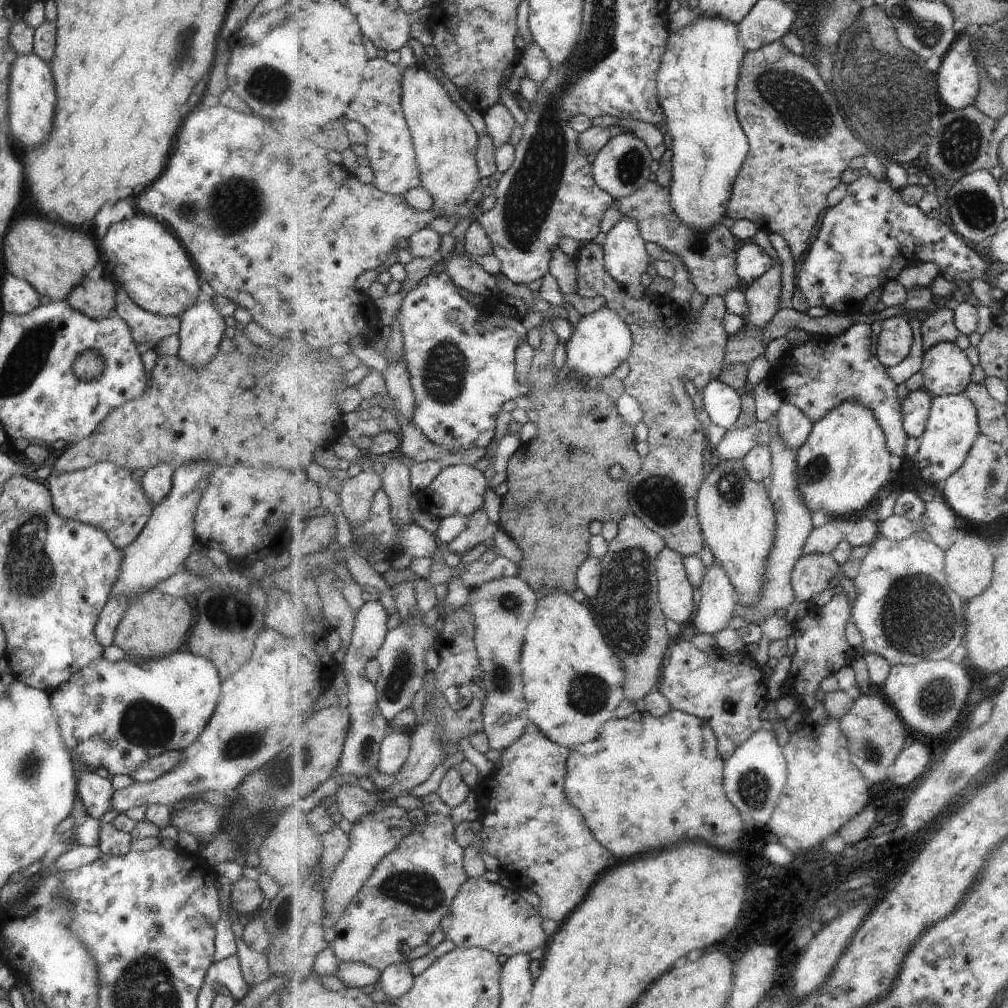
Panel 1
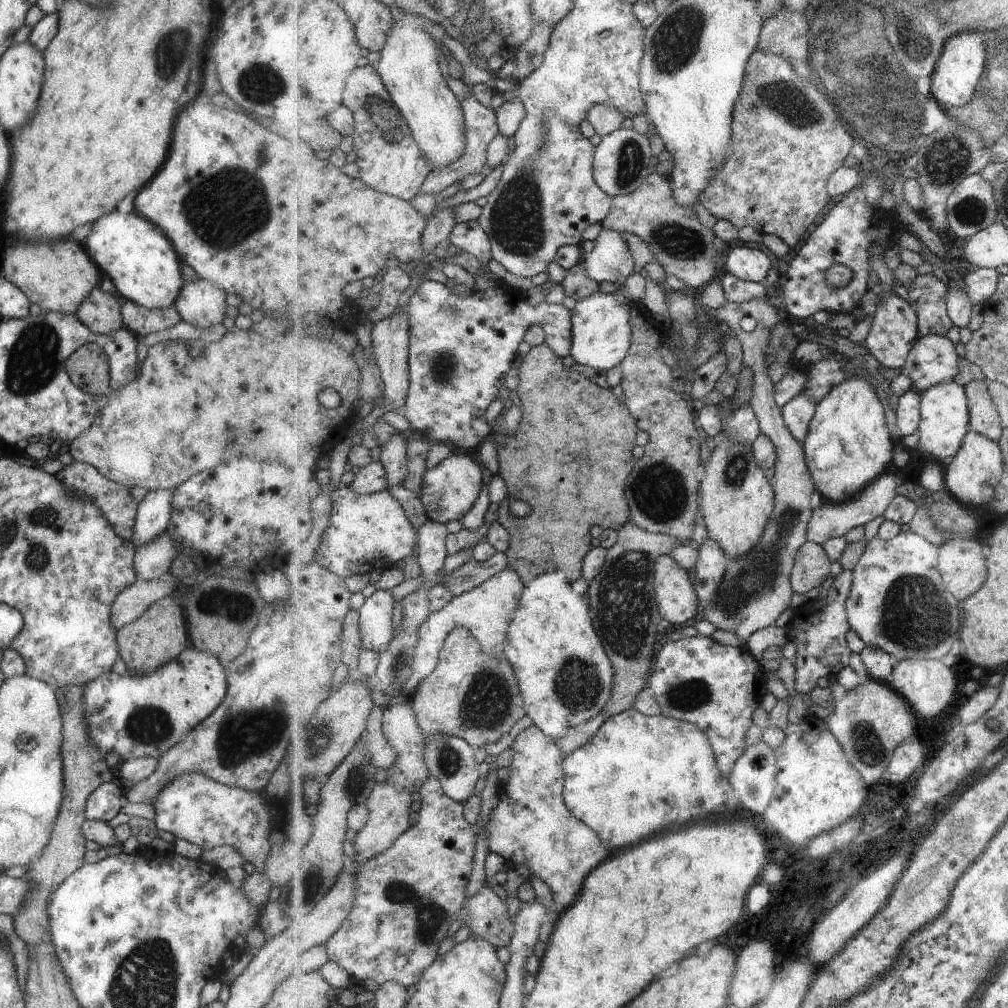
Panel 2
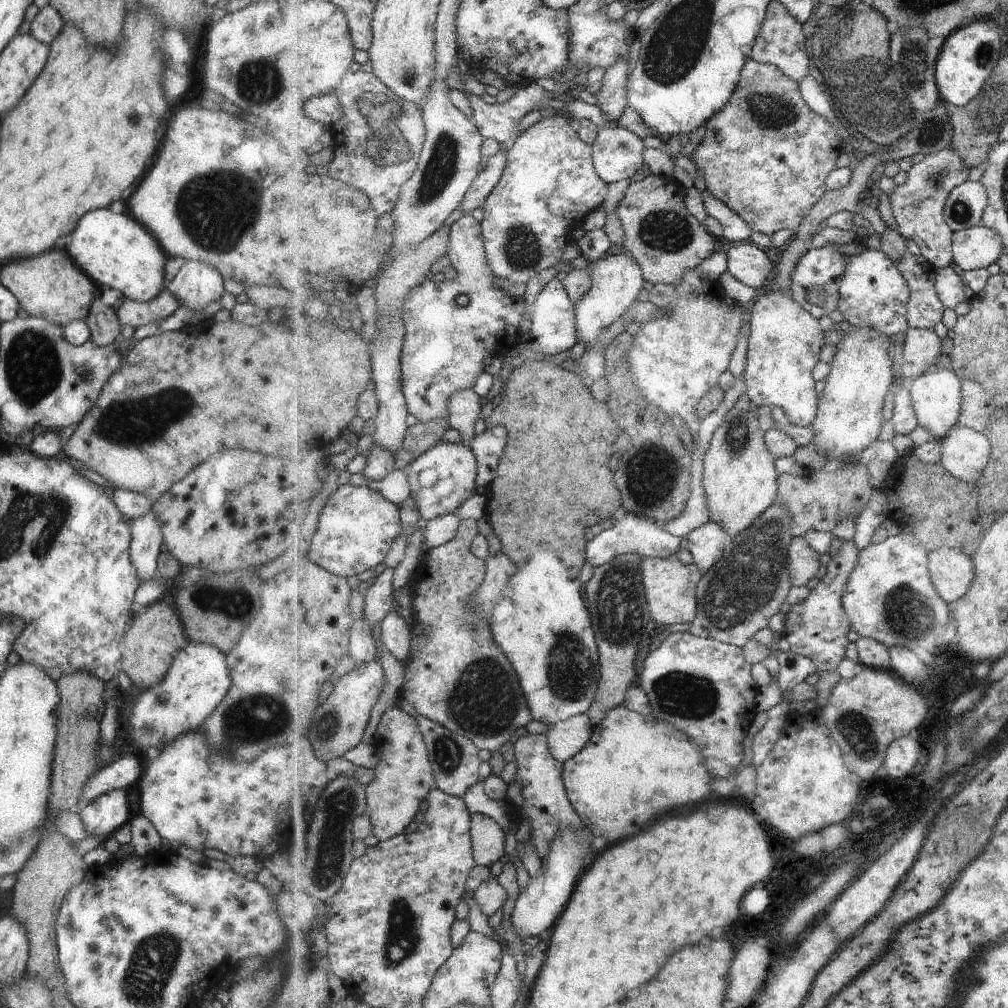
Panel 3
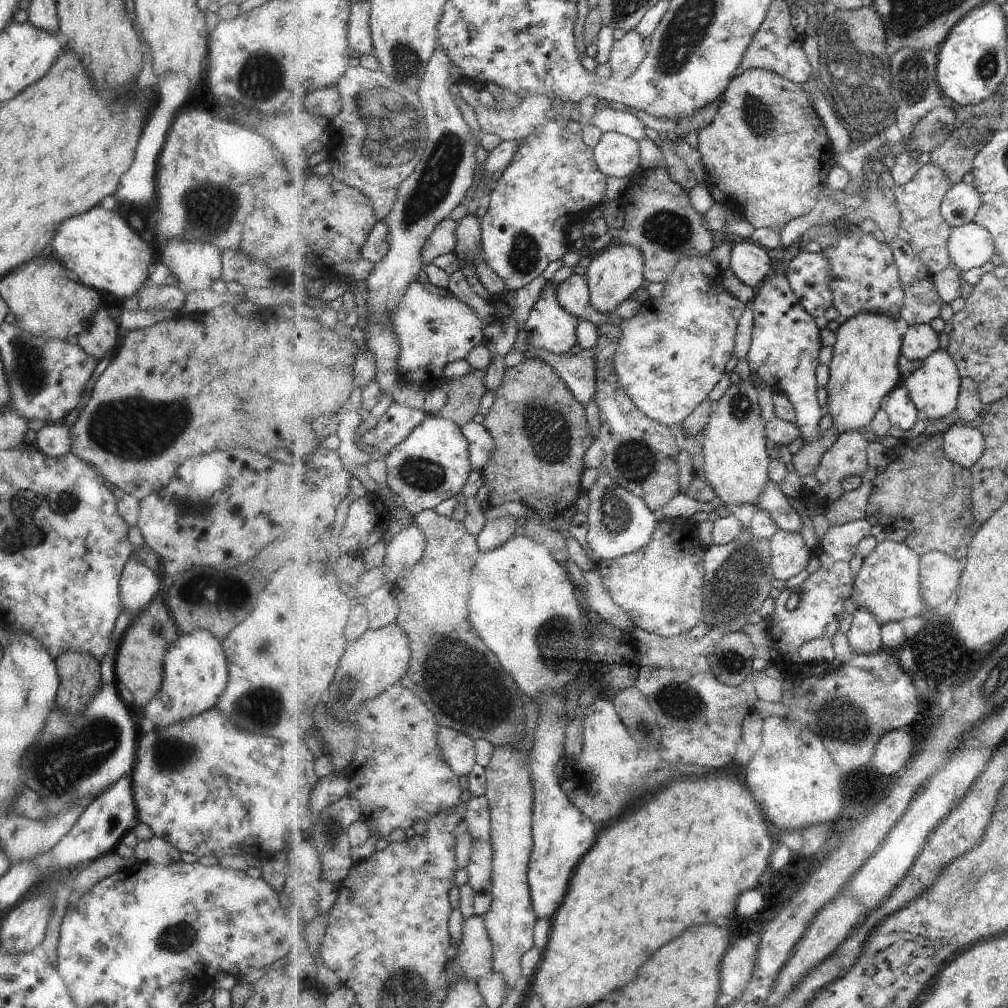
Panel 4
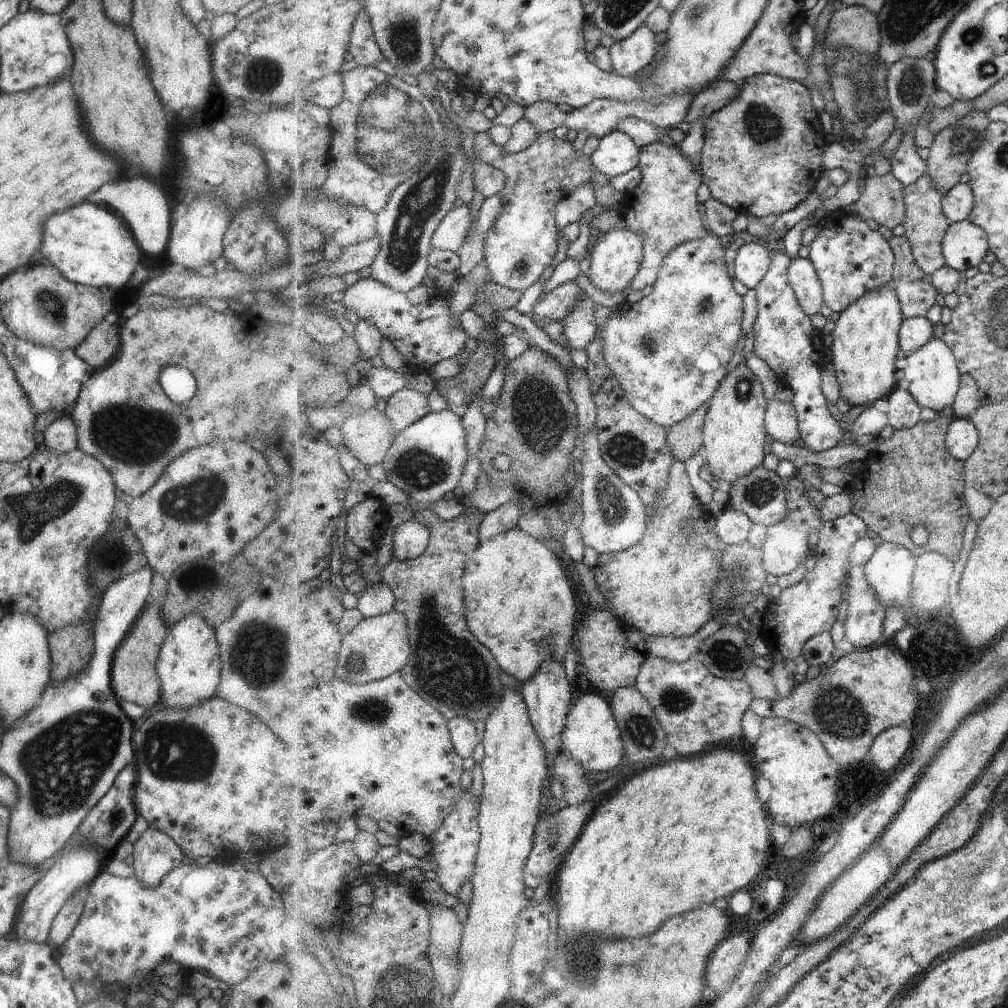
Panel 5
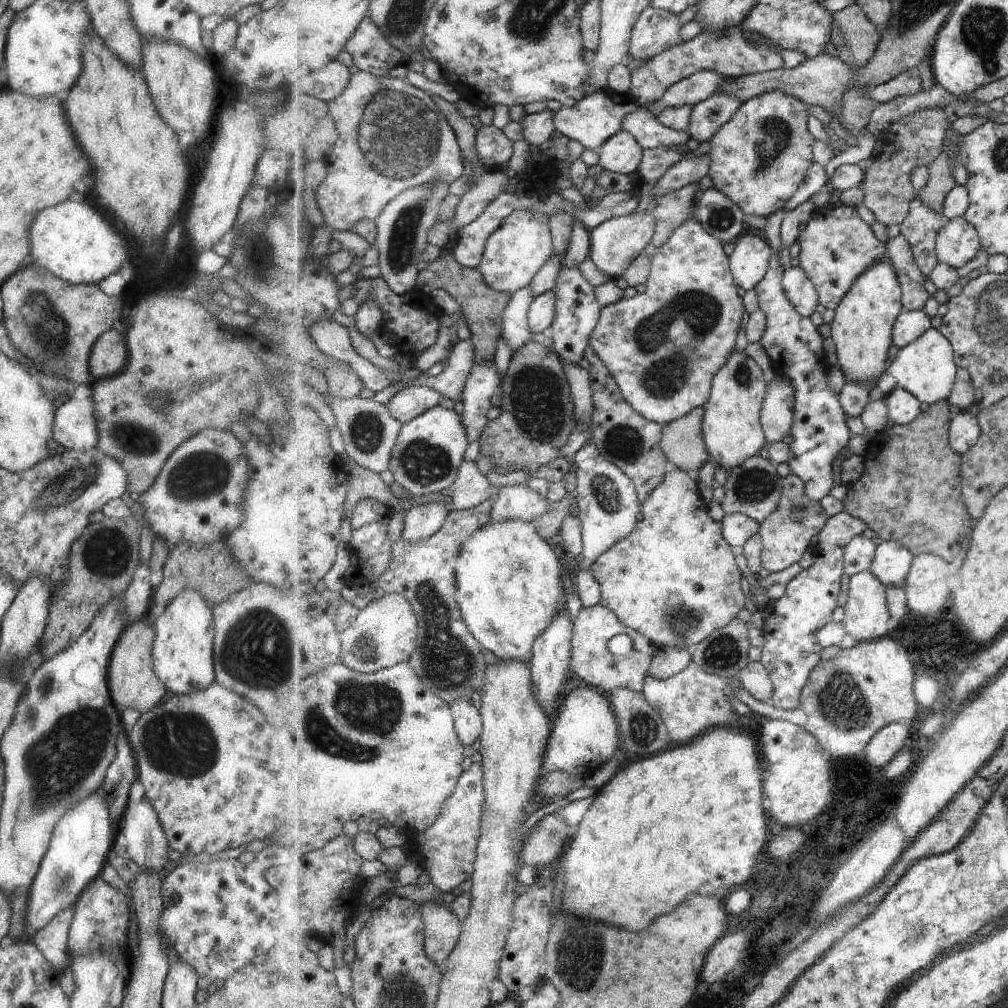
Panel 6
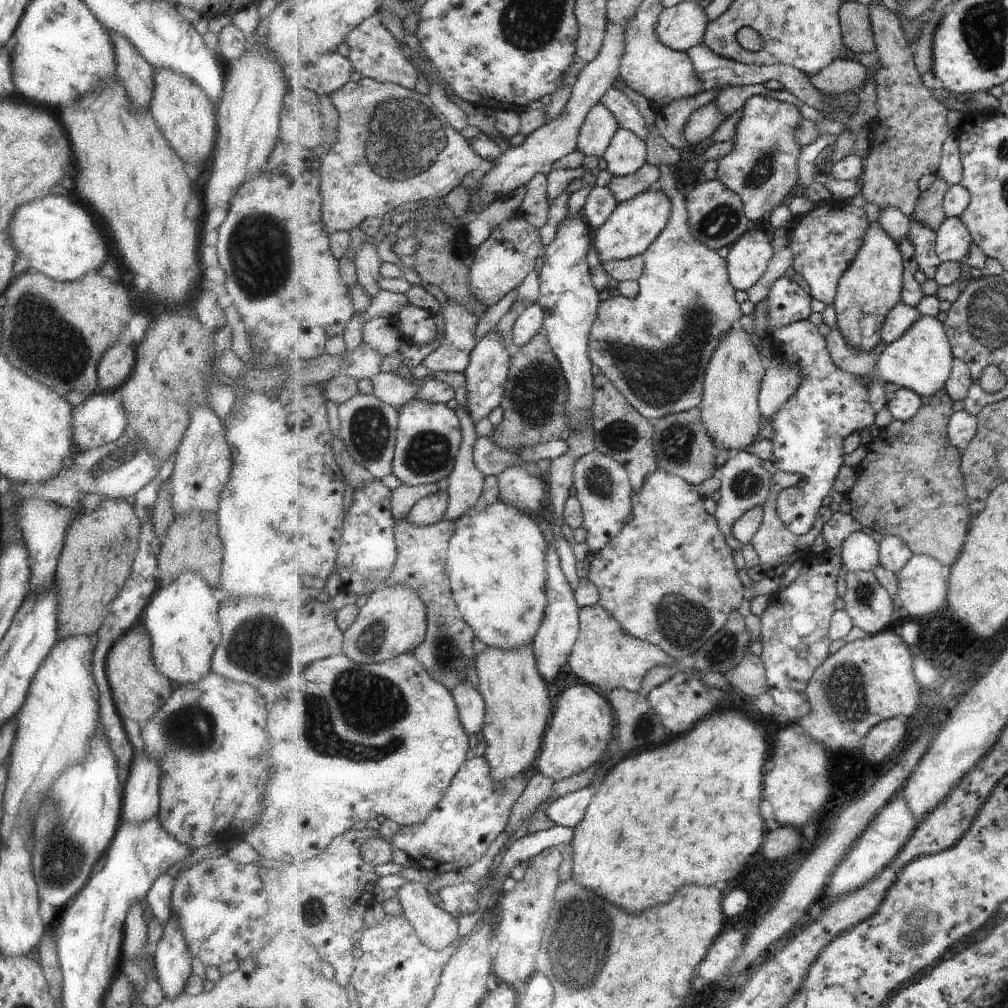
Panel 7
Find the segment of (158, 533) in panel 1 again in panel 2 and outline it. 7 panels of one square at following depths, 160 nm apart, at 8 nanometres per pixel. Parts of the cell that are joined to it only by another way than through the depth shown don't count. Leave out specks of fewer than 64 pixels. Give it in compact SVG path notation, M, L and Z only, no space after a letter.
M166 530L147 544L134 547L136 578L150 581L165 577L171 566L171 559L179 553L181 547Z

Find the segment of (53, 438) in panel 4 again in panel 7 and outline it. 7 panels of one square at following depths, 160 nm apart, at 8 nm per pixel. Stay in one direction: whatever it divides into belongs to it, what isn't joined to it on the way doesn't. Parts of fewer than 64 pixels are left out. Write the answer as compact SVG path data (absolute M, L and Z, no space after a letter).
M96 391L71 410L71 439L79 448L104 446L119 438L126 426L127 416L115 391Z

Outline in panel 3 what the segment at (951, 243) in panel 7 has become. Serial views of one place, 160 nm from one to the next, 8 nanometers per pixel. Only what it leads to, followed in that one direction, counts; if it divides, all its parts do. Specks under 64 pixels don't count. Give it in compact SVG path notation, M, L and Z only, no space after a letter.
M980 225L955 233L952 251L954 263L963 271L975 271L995 264L1004 254L1004 245L1001 234Z

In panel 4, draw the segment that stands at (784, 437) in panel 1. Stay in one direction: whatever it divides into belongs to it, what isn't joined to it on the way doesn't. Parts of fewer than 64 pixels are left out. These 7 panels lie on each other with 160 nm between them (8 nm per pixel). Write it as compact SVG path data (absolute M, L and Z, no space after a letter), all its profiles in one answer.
M771 273L771 276L757 289L753 300L754 327L752 345L746 360L757 381L772 385L791 402L795 410L796 425L802 432L804 443L813 442L821 436L821 418L825 408L821 408L817 398L817 366L819 366L819 326L815 317L801 304L791 288L786 273Z

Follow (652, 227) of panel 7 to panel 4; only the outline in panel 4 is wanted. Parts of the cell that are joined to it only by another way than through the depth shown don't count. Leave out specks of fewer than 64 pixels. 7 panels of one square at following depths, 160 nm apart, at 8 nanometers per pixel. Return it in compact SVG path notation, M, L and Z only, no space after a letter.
M620 242L617 246L608 246L596 256L587 267L587 280L590 286L590 299L592 305L600 313L613 313L619 304L631 299L631 296L647 284L644 277L645 262L642 252L633 245Z

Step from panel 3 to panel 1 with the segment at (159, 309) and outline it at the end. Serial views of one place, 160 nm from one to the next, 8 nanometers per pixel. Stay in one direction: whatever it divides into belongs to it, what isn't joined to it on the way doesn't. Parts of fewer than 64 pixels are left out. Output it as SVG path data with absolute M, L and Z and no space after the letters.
M121 288L116 290L113 312L125 321L136 345L149 342L155 348L162 338L177 335L180 329L178 316L163 316L143 310Z

